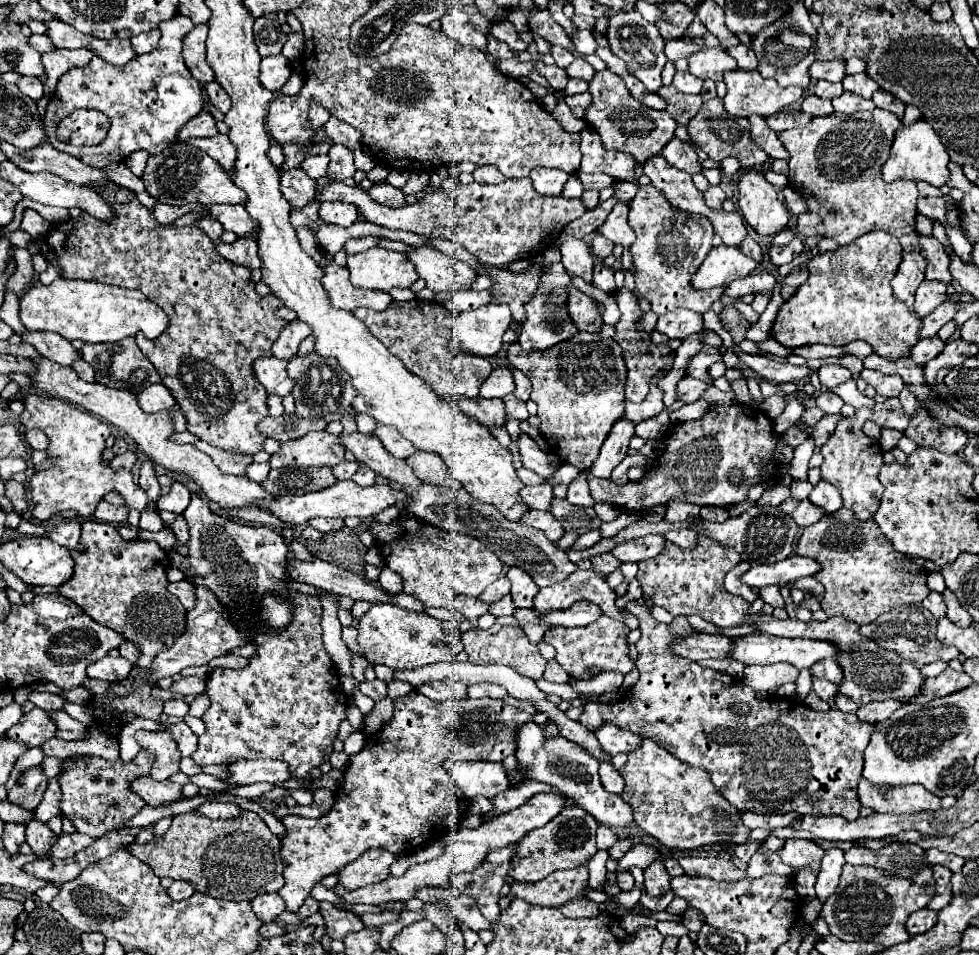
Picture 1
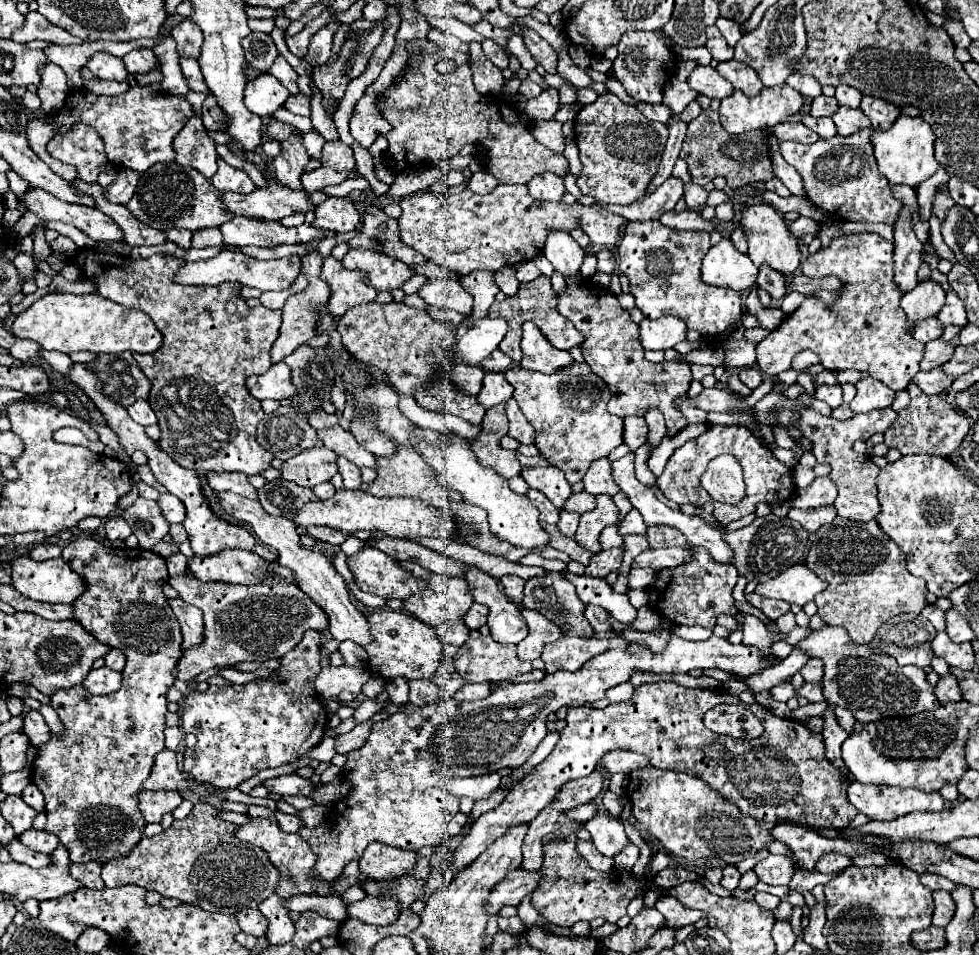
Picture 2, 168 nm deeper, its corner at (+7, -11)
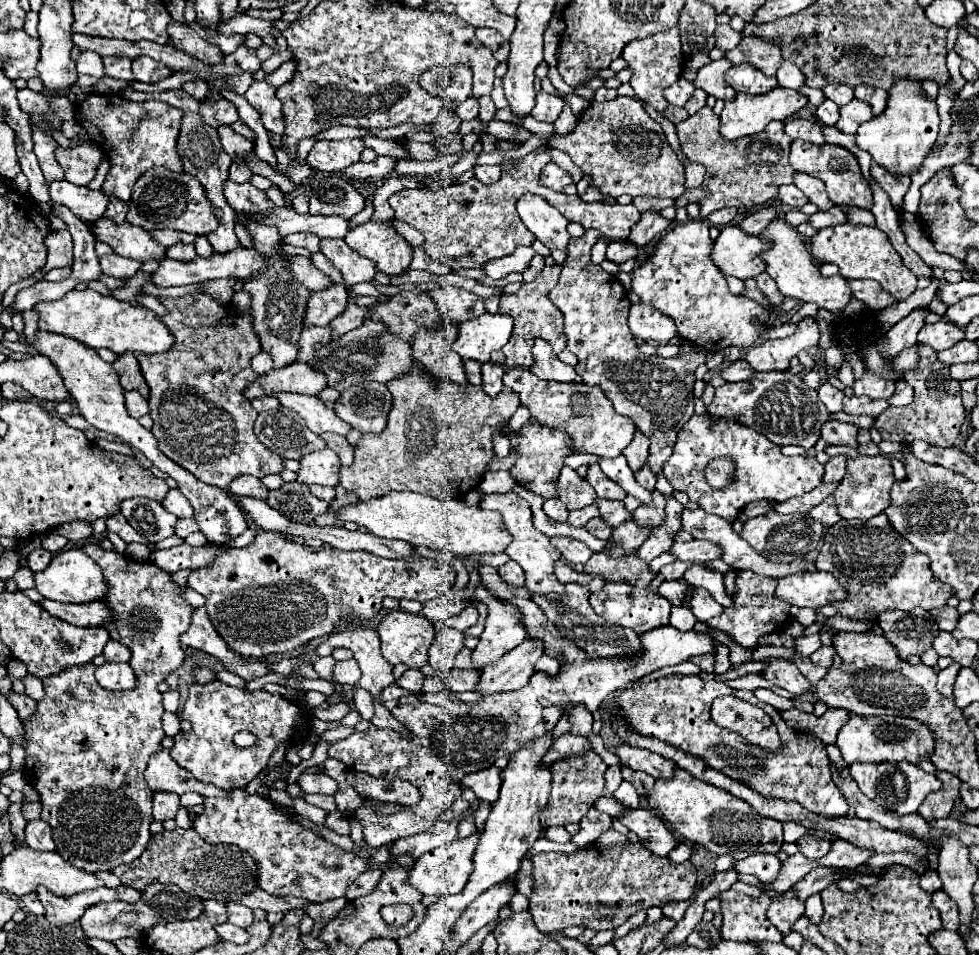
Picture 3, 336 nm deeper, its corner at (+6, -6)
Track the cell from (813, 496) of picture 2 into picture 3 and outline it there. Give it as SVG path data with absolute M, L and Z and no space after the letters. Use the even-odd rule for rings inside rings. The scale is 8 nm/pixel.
M834 456L826 464L826 474L822 482L840 482L846 474L846 456Z

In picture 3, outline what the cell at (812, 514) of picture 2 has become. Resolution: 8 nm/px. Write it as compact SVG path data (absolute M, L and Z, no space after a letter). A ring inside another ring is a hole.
M828 496L822 504L818 504L816 508L812 508L810 510L810 516L814 520L820 520L824 526L834 526L840 520L840 514L838 514L838 508L836 508L834 496Z

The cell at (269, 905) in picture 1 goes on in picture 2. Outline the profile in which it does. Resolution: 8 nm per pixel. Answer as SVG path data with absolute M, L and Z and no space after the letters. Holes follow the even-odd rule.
M243 909L235 917L239 921L241 931L245 931L249 935L255 935L255 937L263 937L265 935L267 921L265 921L265 917L261 917L259 909Z

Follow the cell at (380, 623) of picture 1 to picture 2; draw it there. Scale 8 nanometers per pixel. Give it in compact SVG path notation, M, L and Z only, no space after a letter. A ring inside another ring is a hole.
M377 609L375 613L367 615L369 631L373 635L371 645L365 647L369 655L369 669L383 677L383 679L397 679L403 677L407 681L411 679L431 679L439 665L443 663L443 645L437 637L435 627L429 627L421 623L417 617L391 611L391 609Z

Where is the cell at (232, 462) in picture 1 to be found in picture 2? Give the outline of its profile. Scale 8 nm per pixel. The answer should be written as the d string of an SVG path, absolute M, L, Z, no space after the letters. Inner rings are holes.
M207 473L207 483L215 491L233 491L249 499L257 497L255 487L247 481L243 473Z

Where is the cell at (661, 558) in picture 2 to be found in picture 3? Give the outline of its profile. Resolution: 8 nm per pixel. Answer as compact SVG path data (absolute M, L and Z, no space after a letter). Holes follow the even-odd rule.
M690 540L690 542L676 542L670 548L678 560L690 560L690 562L710 562L716 558L722 558L722 548L710 540Z

